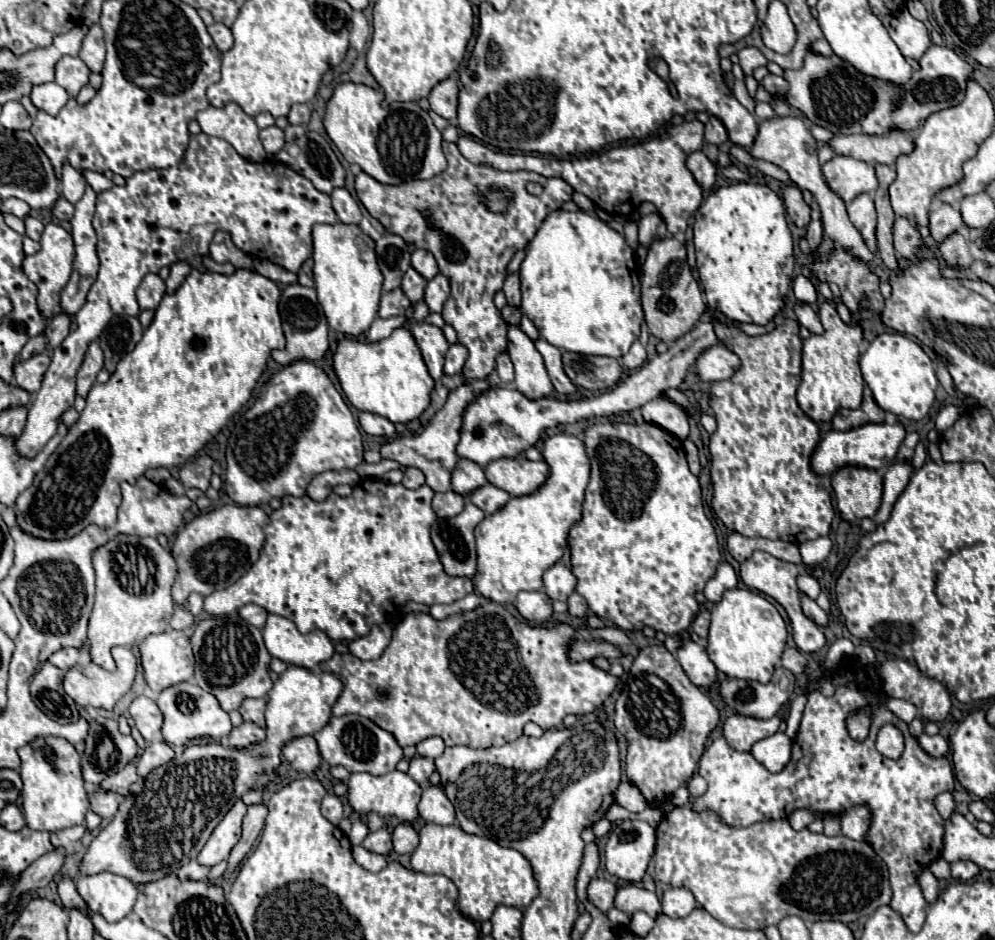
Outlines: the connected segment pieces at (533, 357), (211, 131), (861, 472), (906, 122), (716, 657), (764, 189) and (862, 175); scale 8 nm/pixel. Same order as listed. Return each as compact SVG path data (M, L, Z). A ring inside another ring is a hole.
M509 325L509 347L507 353L515 365L515 383L517 389L527 399L541 399L553 391L553 385L547 377L541 353L537 353L533 341L517 325Z
M229 103L223 109L209 105L207 109L197 113L197 121L203 133L211 137L225 139L235 151L249 161L267 161L269 153L265 153L259 127L253 117L249 117L237 103Z
M847 465L831 475L831 485L843 519L855 521L875 515L883 493L883 477L875 469Z
M931 45L923 59L921 69L905 85L893 85L865 73L857 73L853 65L841 61L841 57L819 55L809 51L805 65L799 71L785 71L789 81L789 93L785 93L787 105L803 113L813 125L825 127L835 135L885 135L893 129L917 131L923 121L941 109L953 107L965 97L965 83L971 77L971 67L949 47Z
M729 589L711 609L707 653L715 667L731 679L751 679L769 683L775 663L787 643L787 625L779 611L759 593L749 589Z
M733 183L705 197L693 223L697 271L707 305L733 321L767 325L783 307L783 265L793 263L785 207L767 185Z
M835 155L829 163L823 165L823 177L827 185L845 201L853 201L859 193L869 193L877 189L877 177L873 165L857 161L853 157Z

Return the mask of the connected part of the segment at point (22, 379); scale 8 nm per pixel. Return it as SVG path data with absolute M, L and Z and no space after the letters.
M45 353L31 357L29 361L15 361L17 387L21 387L29 393L37 393L47 367L49 367L49 355L45 355Z

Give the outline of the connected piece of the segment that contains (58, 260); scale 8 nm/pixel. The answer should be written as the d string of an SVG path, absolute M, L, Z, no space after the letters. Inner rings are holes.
M49 223L45 225L45 231L41 235L41 249L35 255L27 255L23 261L25 275L37 285L37 305L41 313L45 313L45 319L53 319L55 315L61 313L61 291L67 285L75 261L75 243L69 231L65 231L61 225ZM65 241L65 243L63 243Z

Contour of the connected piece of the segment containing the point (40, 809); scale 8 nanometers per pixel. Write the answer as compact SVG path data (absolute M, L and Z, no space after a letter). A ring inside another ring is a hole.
M35 737L29 745L19 749L21 757L21 779L23 779L23 815L27 827L35 831L59 831L65 827L85 823L85 813L89 809L89 797L85 791L85 781L81 773L79 751L63 737Z

